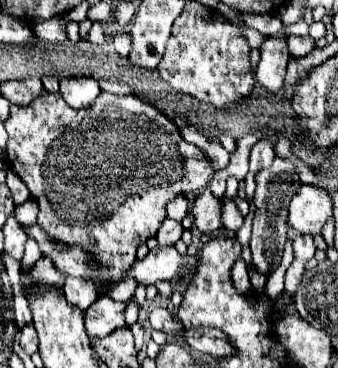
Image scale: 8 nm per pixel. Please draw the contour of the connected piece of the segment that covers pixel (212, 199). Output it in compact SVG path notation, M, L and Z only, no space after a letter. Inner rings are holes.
M207 189L207 195L199 195L191 209L191 215L195 217L195 227L203 233L213 233L217 229L223 229L221 209L223 209L221 201Z

